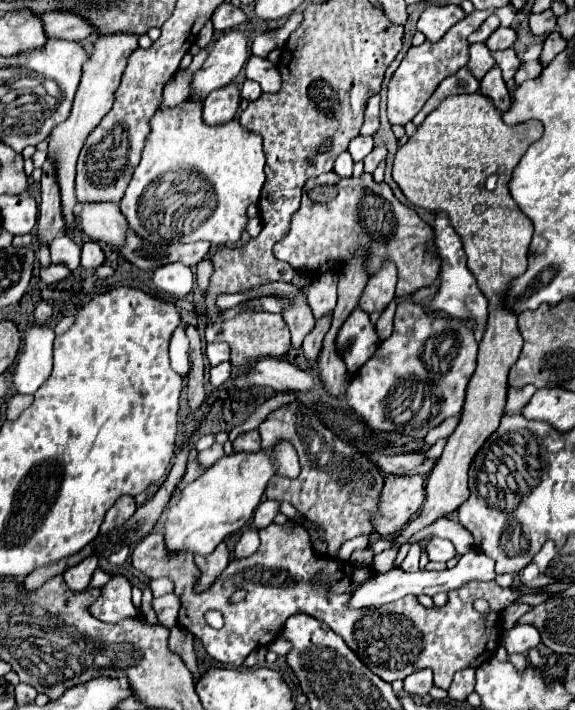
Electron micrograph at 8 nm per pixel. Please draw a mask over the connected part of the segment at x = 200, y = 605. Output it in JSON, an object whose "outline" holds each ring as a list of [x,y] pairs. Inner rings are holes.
{"outline":[[[288,522],[266,526],[266,530],[260,530],[260,540],[262,540],[262,544],[252,556],[230,560],[228,566],[224,568],[224,572],[214,580],[214,584],[208,590],[200,592],[200,594],[194,592],[194,586],[196,586],[198,578],[200,578],[200,570],[194,564],[194,556],[190,552],[180,552],[180,556],[166,560],[166,556],[164,556],[164,534],[160,534],[160,532],[148,534],[132,552],[132,566],[138,572],[142,572],[148,578],[166,576],[166,578],[170,578],[174,582],[174,594],[182,600],[180,614],[178,614],[178,626],[182,626],[184,630],[192,632],[204,644],[206,652],[212,658],[216,658],[218,662],[228,664],[232,668],[240,668],[244,658],[252,650],[260,648],[260,646],[268,646],[278,636],[278,632],[282,630],[284,622],[292,614],[306,612],[306,614],[326,622],[332,632],[342,636],[344,642],[352,648],[352,652],[356,652],[356,656],[360,656],[360,660],[376,676],[380,676],[384,682],[394,682],[398,678],[404,680],[408,674],[412,674],[416,670],[430,668],[434,672],[434,686],[446,690],[452,684],[452,676],[456,674],[456,670],[478,668],[484,660],[492,658],[492,654],[500,646],[500,632],[502,632],[500,614],[502,614],[504,608],[508,608],[510,604],[514,604],[522,596],[518,588],[500,588],[496,582],[484,582],[484,584],[472,582],[472,584],[464,584],[464,588],[448,592],[448,604],[442,606],[442,608],[436,608],[436,606],[434,608],[424,608],[416,600],[416,596],[406,596],[406,598],[396,600],[392,604],[386,604],[382,608],[348,610],[346,604],[348,604],[348,600],[350,600],[350,596],[352,596],[352,592],[356,588],[356,584],[354,584],[356,568],[352,568],[350,564],[344,566],[342,562],[326,558],[326,556],[316,556],[316,552],[312,552],[312,548],[308,544],[308,534],[302,528],[292,526]],[[312,574],[320,574],[320,578],[324,578],[324,580],[320,580],[316,586],[312,586],[310,584],[310,576]],[[240,588],[248,590],[248,598],[244,598],[238,604],[230,604],[228,598]],[[474,598],[488,600],[490,612],[494,614],[494,620],[492,620],[492,614],[488,618],[488,614],[480,614],[480,612],[474,610],[474,606],[472,606]],[[208,610],[220,610],[222,612],[224,626],[220,630],[214,630],[214,628],[210,628],[206,624],[204,614]]]}

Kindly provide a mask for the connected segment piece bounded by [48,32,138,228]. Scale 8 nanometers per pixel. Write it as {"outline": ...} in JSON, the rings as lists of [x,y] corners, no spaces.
{"outline":[[[118,32],[116,36],[98,36],[94,42],[94,50],[88,56],[88,62],[84,64],[84,74],[74,98],[72,114],[66,122],[58,124],[52,134],[50,134],[50,146],[48,146],[48,156],[52,156],[56,170],[58,170],[58,184],[62,192],[62,210],[66,224],[72,228],[74,224],[74,206],[76,206],[76,196],[74,196],[74,174],[76,174],[76,160],[80,154],[80,148],[90,134],[90,130],[96,128],[96,124],[104,118],[104,114],[112,108],[114,102],[114,90],[120,86],[122,72],[126,68],[128,56],[138,48],[138,36],[130,36],[130,32]]]}

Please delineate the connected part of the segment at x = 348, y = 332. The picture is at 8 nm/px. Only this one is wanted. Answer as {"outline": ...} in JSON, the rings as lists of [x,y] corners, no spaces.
{"outline":[[[356,308],[342,324],[336,336],[336,352],[346,362],[346,370],[356,374],[358,368],[376,352],[380,338],[368,318],[368,314]]]}

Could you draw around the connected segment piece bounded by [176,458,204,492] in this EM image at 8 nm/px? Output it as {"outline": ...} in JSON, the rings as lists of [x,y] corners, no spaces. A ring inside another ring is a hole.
{"outline":[[[194,458],[194,460],[190,460],[190,462],[188,462],[188,468],[186,468],[186,474],[184,474],[184,478],[182,478],[182,482],[178,484],[178,490],[176,490],[176,492],[180,492],[180,490],[182,490],[182,488],[186,486],[186,484],[190,484],[190,482],[194,482],[194,480],[196,480],[196,478],[198,478],[198,476],[200,476],[202,472],[204,472],[204,470],[200,468],[200,464],[198,464],[198,460],[196,460],[196,458]]]}

